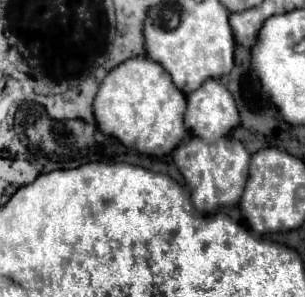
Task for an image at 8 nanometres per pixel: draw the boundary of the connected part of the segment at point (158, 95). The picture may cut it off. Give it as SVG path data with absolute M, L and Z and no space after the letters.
M133 57L117 65L103 79L95 101L93 113L101 133L119 139L125 147L145 155L169 155L185 137L185 95L171 83L171 75L159 63L147 57Z

